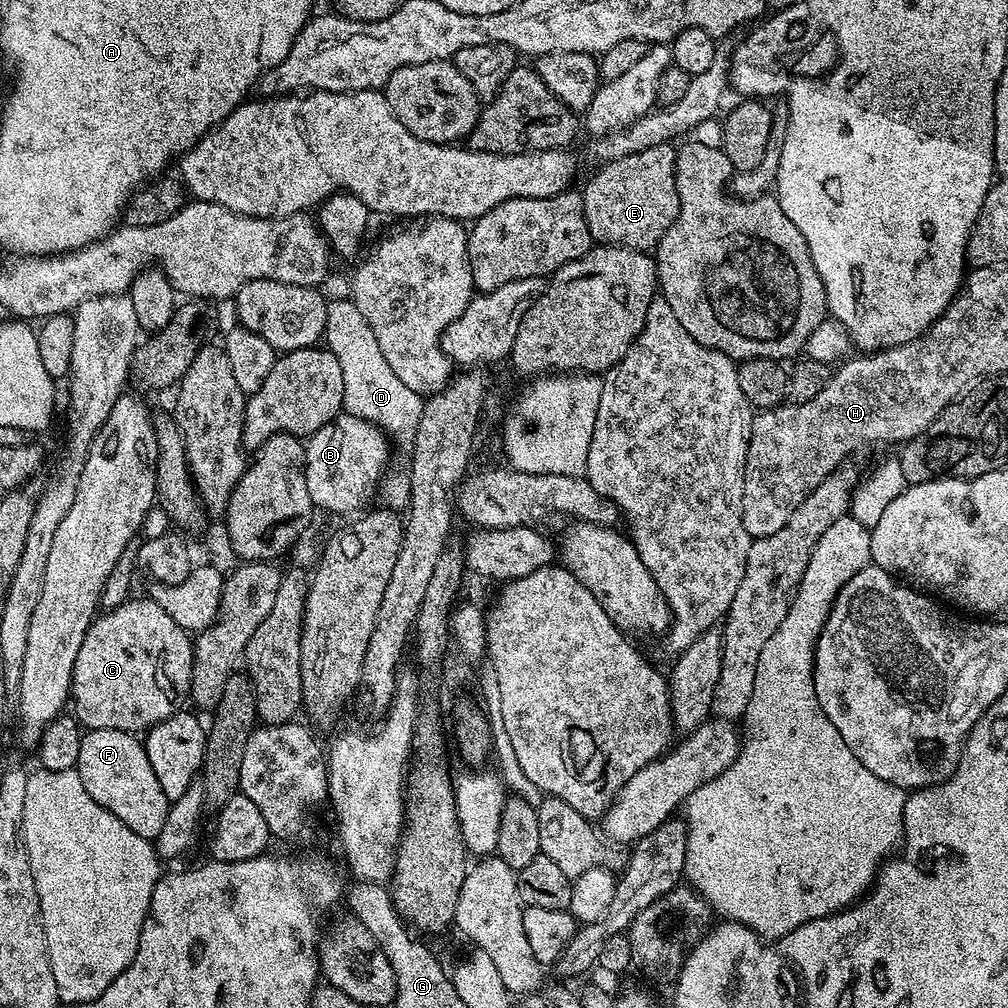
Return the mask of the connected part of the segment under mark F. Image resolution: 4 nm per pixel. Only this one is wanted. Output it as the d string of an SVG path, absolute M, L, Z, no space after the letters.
M109 728L87 729L82 735L75 770L82 778L86 794L127 828L134 830L134 834L155 841L156 836L169 827L170 802L158 783L154 766L150 766L150 758L139 735Z

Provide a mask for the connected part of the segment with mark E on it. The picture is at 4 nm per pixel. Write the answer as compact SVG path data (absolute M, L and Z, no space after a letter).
M665 142L599 165L600 169L589 178L588 185L582 188L584 213L593 241L601 245L619 245L621 248L655 249L670 230L671 224L668 220L674 223L680 214L678 190L672 192L672 184L676 181L676 155L678 153L676 148L668 152L672 146L671 143Z

